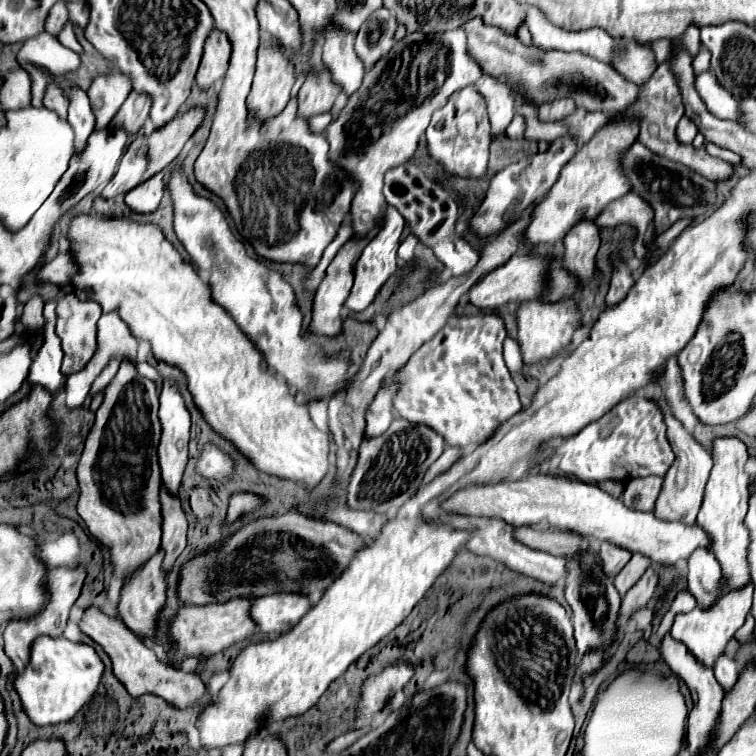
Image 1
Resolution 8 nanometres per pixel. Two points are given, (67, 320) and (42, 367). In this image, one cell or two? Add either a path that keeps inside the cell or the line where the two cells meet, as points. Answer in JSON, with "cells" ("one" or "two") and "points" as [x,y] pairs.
{"cells":"two","points":[[60,296],[59,303],[56,309],[57,321],[55,330],[56,335],[60,337],[63,351],[63,361],[61,370],[64,376]]}

